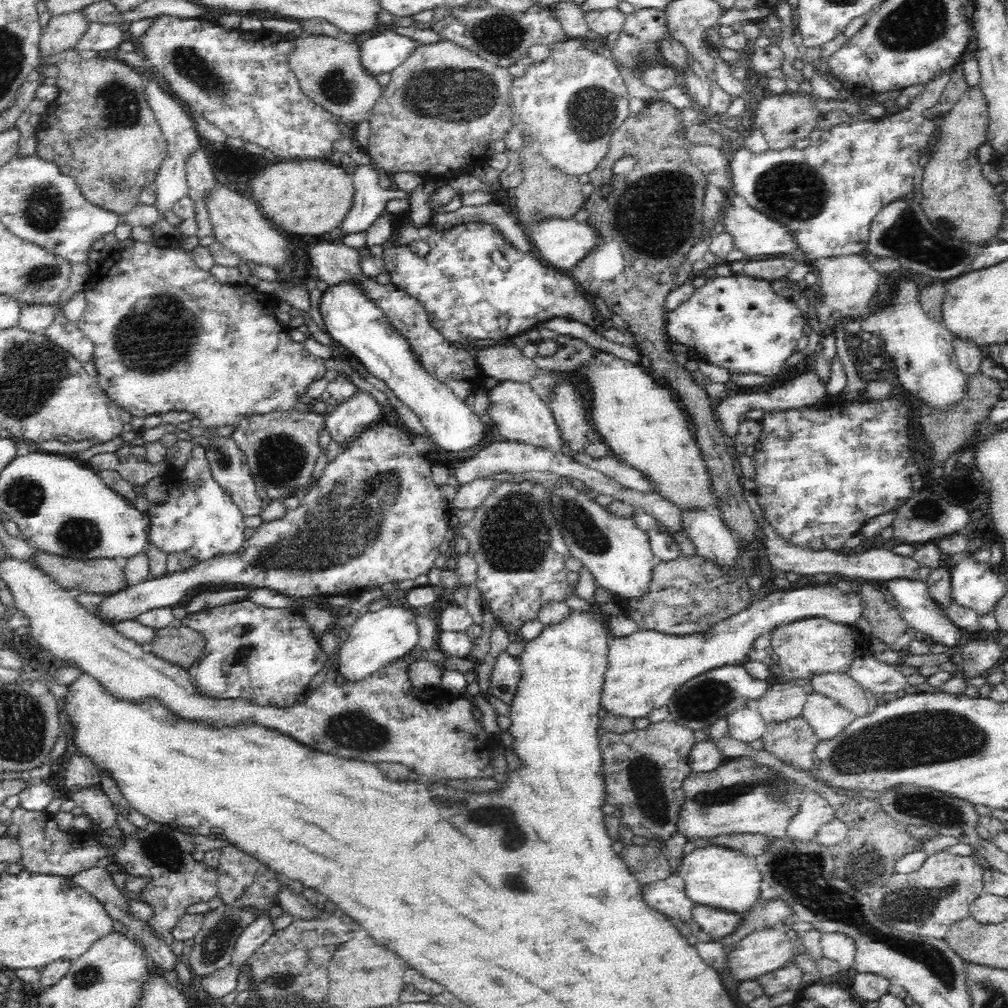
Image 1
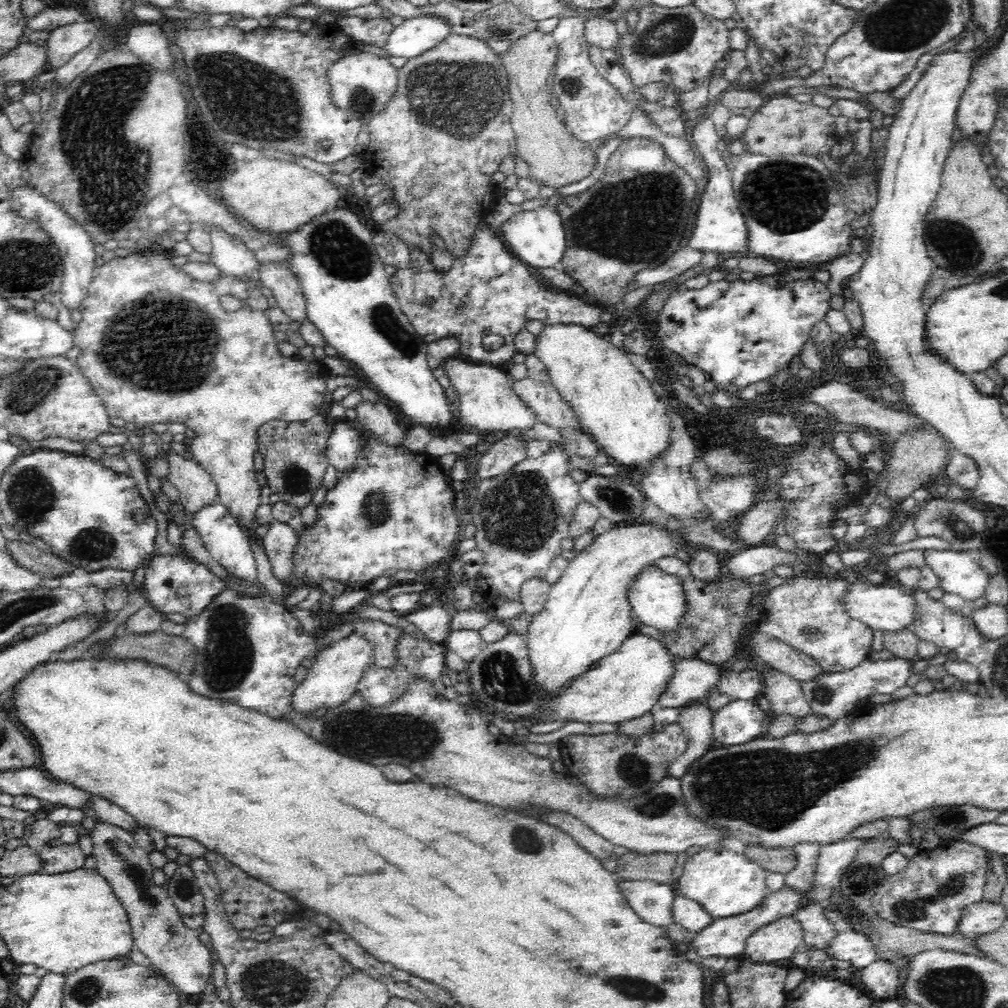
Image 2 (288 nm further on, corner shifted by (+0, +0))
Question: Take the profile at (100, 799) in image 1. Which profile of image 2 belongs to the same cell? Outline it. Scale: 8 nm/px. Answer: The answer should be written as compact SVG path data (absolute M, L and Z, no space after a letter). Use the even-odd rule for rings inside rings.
M96 820L94 828L90 830L94 842L94 858L96 858L96 872L112 886L120 906L126 912L134 948L148 956L152 968L164 976L182 996L196 996L202 994L208 980L212 978L214 964L212 964L212 948L210 944L198 936L198 932L184 926L180 920L180 912L174 906L174 900L168 892L156 884L152 884L152 866L148 860L148 850L140 848L134 840L134 834L126 828Z

